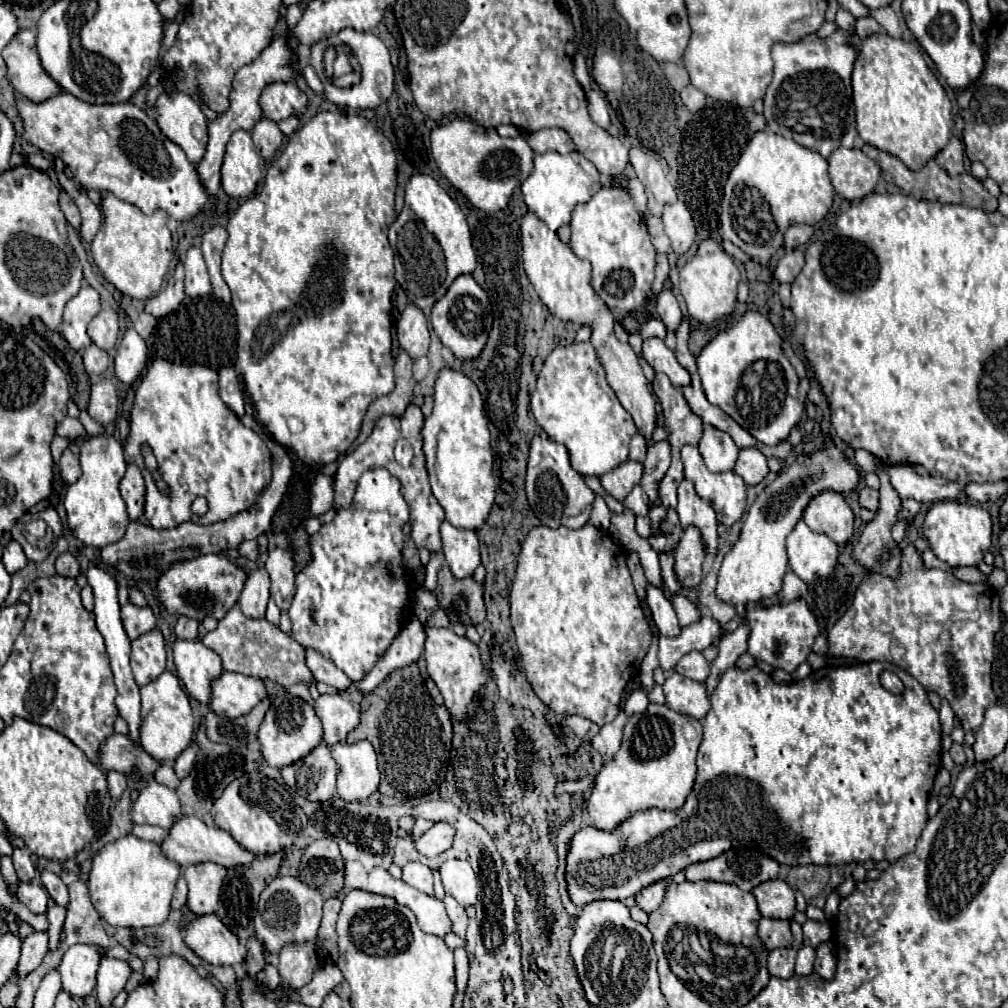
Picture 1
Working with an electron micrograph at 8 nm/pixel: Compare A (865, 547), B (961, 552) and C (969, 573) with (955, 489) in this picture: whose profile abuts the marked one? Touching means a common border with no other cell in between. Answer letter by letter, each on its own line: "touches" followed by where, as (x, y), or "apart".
A: touches (891, 484)
B: touches (949, 499)
C: apart

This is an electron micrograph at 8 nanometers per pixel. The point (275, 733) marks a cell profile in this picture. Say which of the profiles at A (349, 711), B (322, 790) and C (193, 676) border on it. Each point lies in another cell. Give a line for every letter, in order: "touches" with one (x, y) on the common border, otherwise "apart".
A: touches (320, 723)
B: touches (301, 758)
C: apart

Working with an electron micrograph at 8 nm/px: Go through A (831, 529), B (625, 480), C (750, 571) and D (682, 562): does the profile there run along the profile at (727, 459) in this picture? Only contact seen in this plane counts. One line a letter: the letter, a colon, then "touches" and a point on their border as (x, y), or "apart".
A: apart
B: apart
C: apart
D: apart

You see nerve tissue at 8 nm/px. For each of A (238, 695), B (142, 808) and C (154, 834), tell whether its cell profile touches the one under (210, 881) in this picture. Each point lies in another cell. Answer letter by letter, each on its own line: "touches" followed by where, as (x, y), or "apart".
A: apart
B: apart
C: apart

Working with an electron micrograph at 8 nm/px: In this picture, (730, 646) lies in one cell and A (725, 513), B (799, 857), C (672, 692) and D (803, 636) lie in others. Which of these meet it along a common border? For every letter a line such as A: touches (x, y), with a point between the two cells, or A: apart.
A: apart
B: touches (719, 679)
C: touches (705, 689)
D: touches (747, 636)

